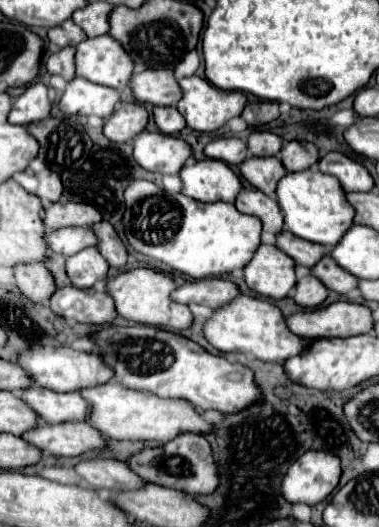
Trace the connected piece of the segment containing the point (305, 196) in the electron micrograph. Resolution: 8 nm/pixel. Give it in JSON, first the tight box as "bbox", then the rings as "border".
{"bbox":[277,166,355,246],"border":[[[317,166],[301,172],[287,172],[277,184],[277,202],[285,216],[285,230],[315,244],[335,246],[349,230],[355,216],[355,210],[347,202],[339,180],[319,172]]]}

